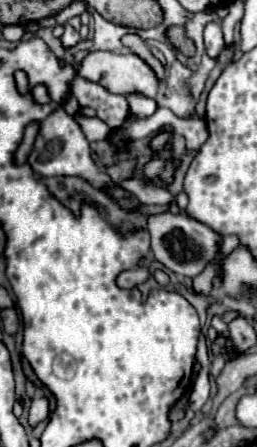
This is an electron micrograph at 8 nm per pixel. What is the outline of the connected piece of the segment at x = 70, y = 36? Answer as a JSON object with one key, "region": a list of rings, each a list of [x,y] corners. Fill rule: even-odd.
{"region":[[[65,24],[64,27],[64,33],[61,38],[62,45],[65,45],[65,48],[76,45],[81,39],[79,32],[68,24]]]}

